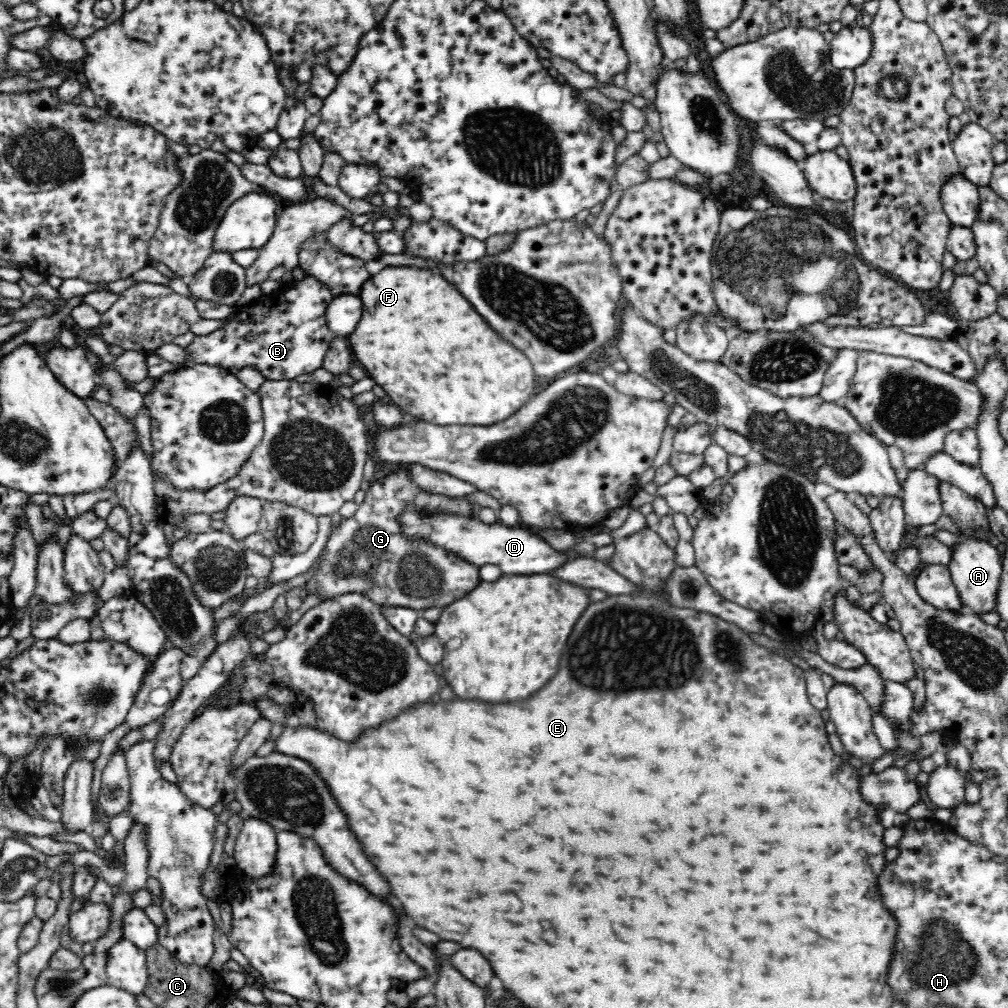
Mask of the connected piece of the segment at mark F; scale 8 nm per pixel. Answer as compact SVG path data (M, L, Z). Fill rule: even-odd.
M388 266L378 274L371 275L368 282L364 282L364 286L360 288L359 297L362 306L364 306L364 314L362 314L362 320L356 324L354 332L347 337L353 357L360 362L361 366L364 364L368 374L388 392L388 396L392 396L392 400L400 408L410 412L412 416L418 416L426 422L434 422L434 424L442 424L442 426L448 426L448 424L490 426L490 424L496 424L496 422L502 422L502 420L510 418L514 412L518 412L518 408L522 408L536 394L536 376L534 376L532 362L518 348L514 348L514 344L502 340L500 334L496 334L486 324L486 320L474 310L474 306L439 272L433 269L419 269L418 267Z

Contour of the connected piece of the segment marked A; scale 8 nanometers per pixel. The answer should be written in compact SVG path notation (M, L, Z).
M961 539L951 547L951 559L947 567L966 611L974 614L995 611L998 606L998 588L1000 588L1000 575L1003 571L1003 558L990 541Z

